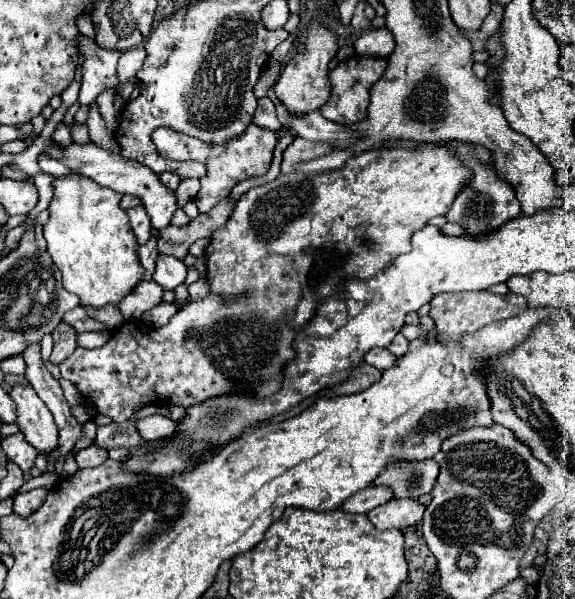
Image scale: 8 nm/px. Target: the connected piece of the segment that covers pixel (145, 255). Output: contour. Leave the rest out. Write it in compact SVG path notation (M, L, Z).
M152 237L144 247L138 249L138 257L140 257L140 265L144 267L144 281L152 279L152 271L156 269L156 239Z

